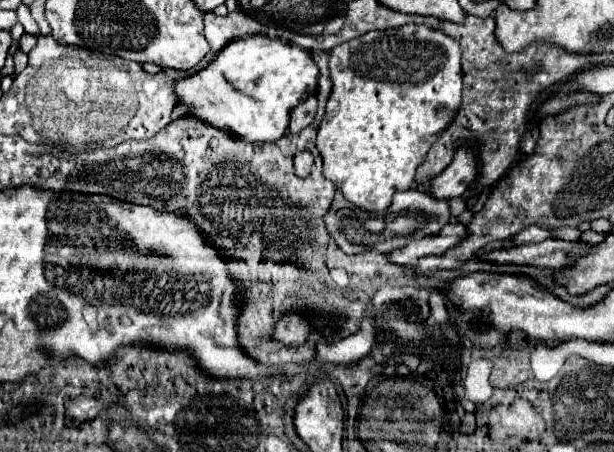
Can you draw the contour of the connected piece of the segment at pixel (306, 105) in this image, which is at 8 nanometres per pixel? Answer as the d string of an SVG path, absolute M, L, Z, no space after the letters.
M310 96L310 98L304 100L296 110L292 110L290 132L300 132L302 128L306 128L306 126L314 120L316 108L318 108L318 100L316 100L314 96Z

